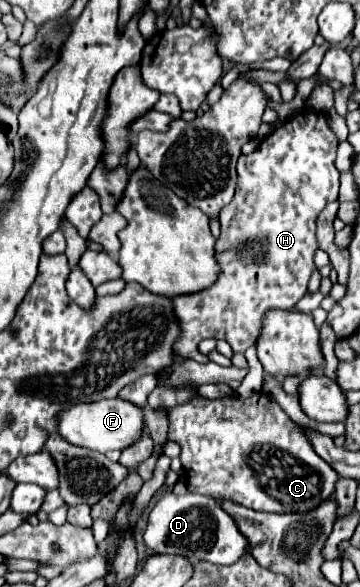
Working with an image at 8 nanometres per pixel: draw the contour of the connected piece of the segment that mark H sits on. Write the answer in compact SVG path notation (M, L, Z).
M302 111L276 127L254 153L240 155L236 195L232 203L220 213L220 237L216 239L216 259L222 267L220 279L208 287L208 291L172 299L174 313L182 327L182 335L176 341L174 349L178 353L182 353L180 349L186 349L186 359L206 363L208 357L198 351L198 343L210 337L224 339L234 349L234 353L244 353L260 337L266 311L292 311L294 305L306 295L310 275L316 269L316 217L330 201L338 199L338 169L334 167L336 147L338 139L328 127L324 113Z

